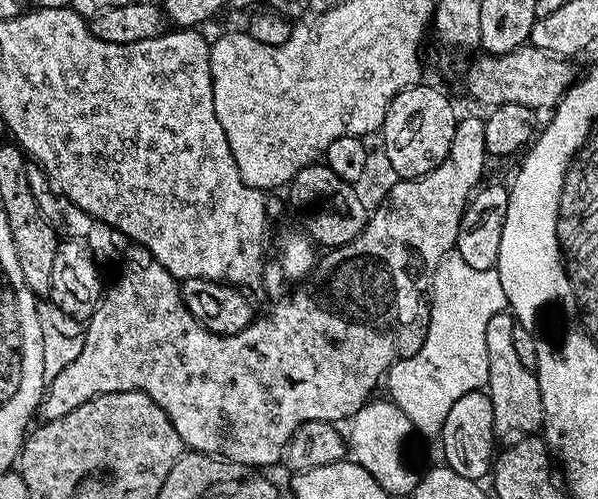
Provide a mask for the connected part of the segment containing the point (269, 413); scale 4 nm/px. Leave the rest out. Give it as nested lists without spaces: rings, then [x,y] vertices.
[[[463,116],[455,127],[455,138],[452,139],[451,149],[438,167],[423,177],[395,180],[393,182],[395,185],[387,191],[386,198],[379,203],[378,210],[375,213],[373,210],[369,214],[364,231],[359,237],[352,239],[352,243],[339,245],[323,252],[326,254],[323,257],[321,254],[317,258],[314,268],[310,270],[305,280],[295,284],[291,288],[295,289],[287,297],[280,298],[271,307],[270,314],[267,317],[259,316],[251,321],[247,329],[240,331],[236,335],[213,333],[194,320],[194,317],[188,311],[188,307],[184,307],[179,278],[174,277],[164,267],[160,267],[158,261],[151,259],[150,252],[145,247],[133,243],[128,244],[119,229],[113,229],[112,226],[105,225],[104,222],[90,217],[88,211],[80,211],[80,207],[76,207],[76,203],[72,203],[55,189],[54,185],[50,182],[50,176],[43,171],[41,165],[28,164],[26,174],[28,175],[28,184],[32,186],[32,196],[36,199],[36,207],[40,207],[40,215],[44,215],[44,219],[48,219],[50,225],[59,225],[61,232],[67,238],[81,239],[87,246],[90,244],[98,253],[111,253],[112,256],[118,257],[122,253],[122,248],[127,248],[122,253],[122,270],[119,271],[118,278],[114,281],[114,286],[111,289],[109,286],[103,292],[102,300],[99,301],[98,306],[94,309],[94,313],[89,321],[85,322],[84,329],[86,329],[86,333],[84,332],[82,337],[82,350],[79,357],[73,363],[68,363],[68,367],[64,367],[64,371],[60,371],[60,375],[56,375],[56,379],[48,382],[46,392],[42,394],[42,402],[38,404],[37,416],[42,421],[60,419],[64,415],[68,415],[68,411],[76,411],[76,407],[80,407],[80,403],[88,403],[93,397],[98,396],[99,393],[132,393],[137,391],[146,393],[170,416],[172,427],[176,427],[182,444],[187,450],[196,453],[207,453],[210,457],[229,459],[231,462],[239,461],[242,465],[274,465],[278,460],[281,462],[284,457],[284,447],[289,445],[291,435],[305,421],[342,423],[342,420],[345,422],[347,419],[353,418],[354,414],[360,411],[360,407],[371,400],[373,393],[370,392],[377,385],[380,385],[380,382],[385,378],[386,372],[390,370],[391,365],[394,364],[399,356],[400,351],[405,351],[407,354],[420,351],[422,340],[426,337],[428,323],[430,322],[430,298],[428,294],[431,292],[434,284],[434,272],[438,270],[440,263],[445,257],[450,256],[454,249],[462,213],[466,210],[467,201],[470,200],[472,194],[479,188],[480,182],[483,180],[481,177],[482,172],[486,169],[486,161],[488,162],[488,154],[484,147],[483,118],[481,116],[464,118]]]

